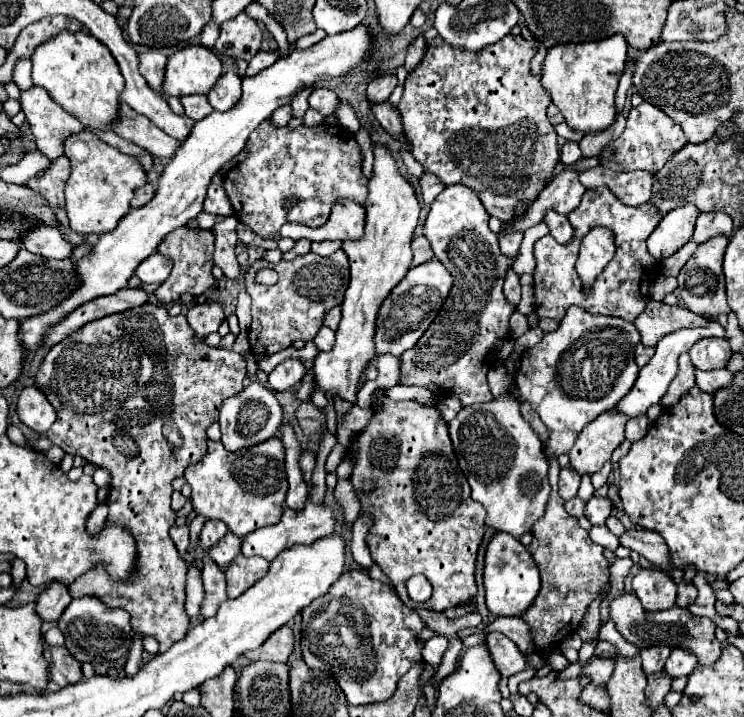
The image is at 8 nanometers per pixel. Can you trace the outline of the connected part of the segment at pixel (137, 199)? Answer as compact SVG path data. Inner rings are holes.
M146 183L146 185L142 185L142 187L138 187L138 189L134 191L134 199L130 201L130 205L132 205L134 209L138 209L138 207L146 205L148 201L152 201L152 197L154 197L154 195L156 195L154 187L152 187L150 183Z

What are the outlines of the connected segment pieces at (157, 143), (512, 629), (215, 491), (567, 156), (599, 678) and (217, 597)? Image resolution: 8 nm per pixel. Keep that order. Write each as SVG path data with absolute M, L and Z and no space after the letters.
M124 103L120 105L120 123L114 129L120 137L148 149L152 155L156 157L166 157L172 159L174 153L180 147L178 139L172 139L168 133L164 133L160 127L152 125L152 121L148 121L148 117L136 113L134 109L126 107Z
M496 617L484 629L484 633L490 633L490 631L500 631L500 633L508 635L522 649L522 653L532 653L534 651L534 645L530 641L528 625L524 623L522 617Z
M208 439L206 455L184 471L184 479L192 487L194 513L206 519L224 521L238 537L246 537L260 527L278 523L284 509L288 489L284 471L284 447L280 445L280 439L268 439L256 449L266 449L266 455L230 453L224 449L222 441Z
M566 141L566 143L562 145L562 149L560 149L560 161L562 161L564 165L572 165L572 163L576 163L580 157L582 157L582 153L580 153L578 143Z
M592 657L588 665L584 667L582 675L588 675L590 682L595 685L606 685L614 669L614 659L604 659L604 657Z
M206 555L204 565L202 565L202 577L204 577L204 589L206 589L206 599L202 603L202 617L212 617L220 603L224 603L226 597L226 581L224 581L224 571Z

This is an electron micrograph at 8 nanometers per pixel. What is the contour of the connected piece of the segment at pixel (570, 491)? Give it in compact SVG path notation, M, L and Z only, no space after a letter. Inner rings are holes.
M570 467L562 469L562 471L560 471L560 497L562 497L564 501L574 499L576 493L578 493L578 487L580 487L580 477L578 477L578 473L574 473Z

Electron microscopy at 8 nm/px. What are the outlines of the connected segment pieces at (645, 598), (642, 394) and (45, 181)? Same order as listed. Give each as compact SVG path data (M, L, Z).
M640 569L632 579L632 589L646 611L664 611L676 605L676 583L662 569Z
M710 319L710 323L706 327L696 327L696 329L680 329L678 333L670 333L668 337L664 337L664 341L660 341L660 345L656 345L656 353L654 357L648 361L646 367L640 369L638 373L638 379L636 379L636 385L628 391L628 397L624 397L624 401L620 401L620 405L616 405L614 411L618 413L624 413L628 415L630 419L632 417L640 417L640 415L646 415L646 411L654 405L658 405L664 397L664 393L668 391L672 379L676 377L678 373L678 357L680 353L684 351L690 351L690 347L704 339L704 337L726 337L726 329L718 323L718 319Z
M62 155L50 161L50 167L42 171L42 175L34 175L32 179L28 179L26 187L42 195L48 201L50 209L58 213L60 209L64 209L64 185L68 181L68 175L70 175L70 161L66 155Z

